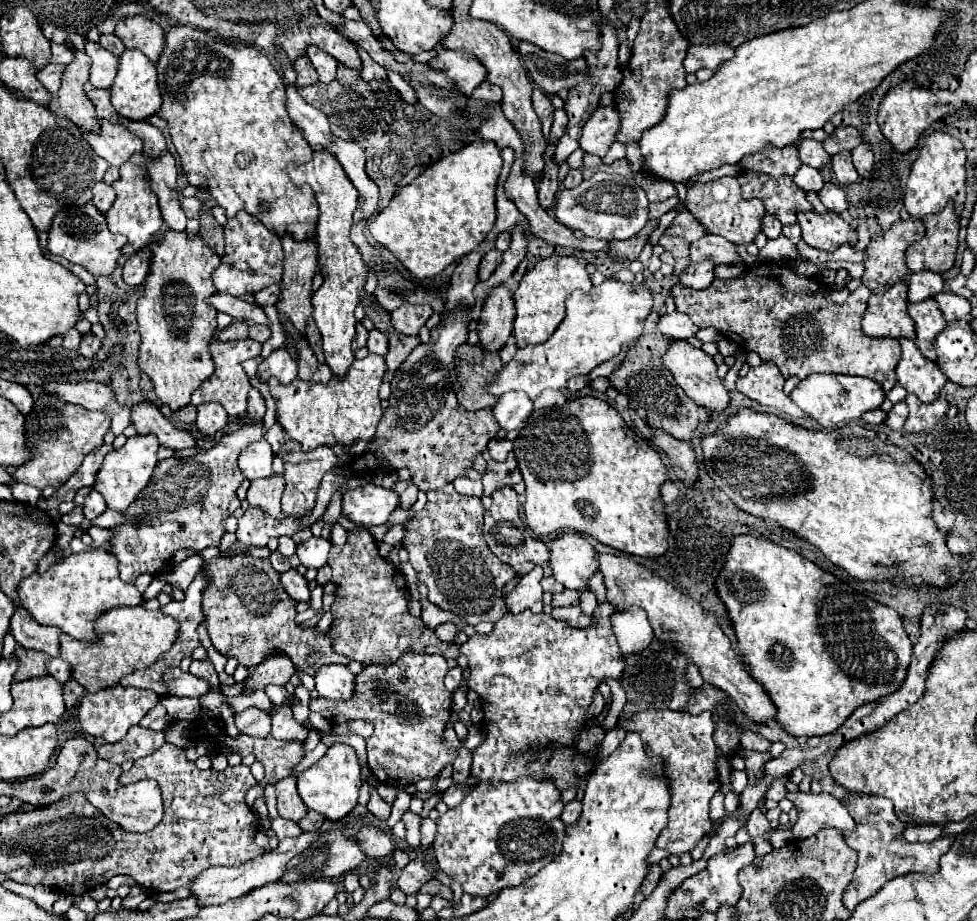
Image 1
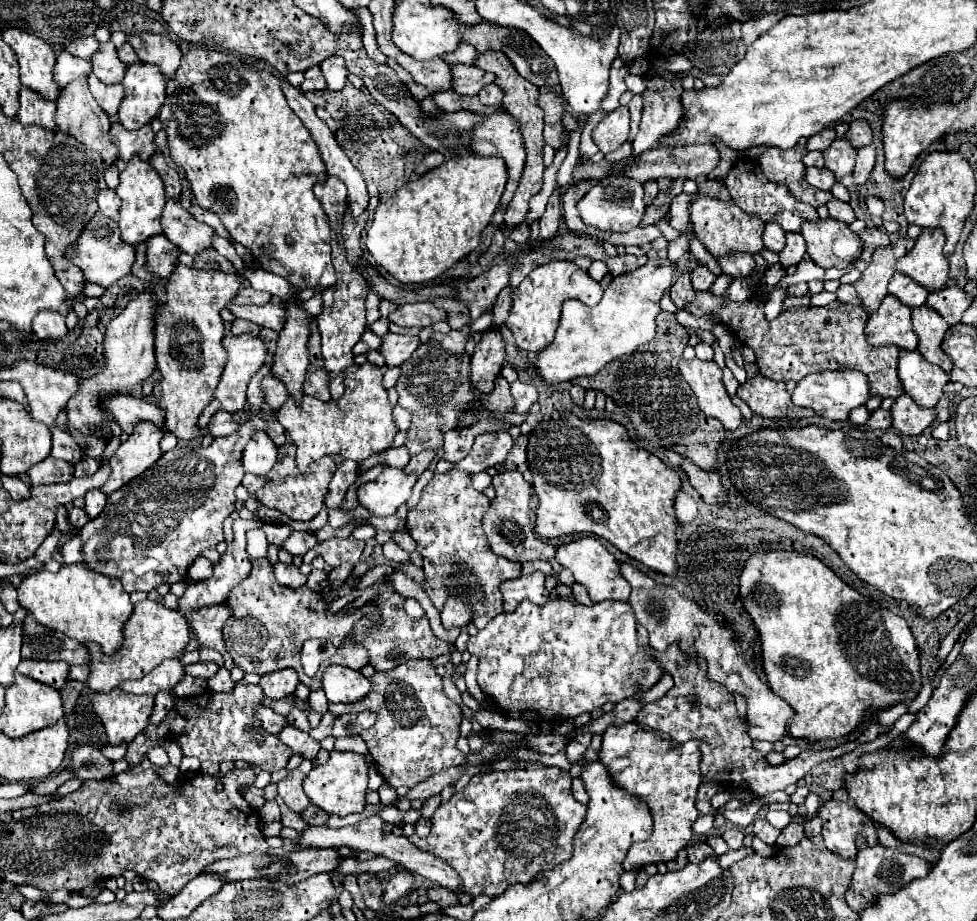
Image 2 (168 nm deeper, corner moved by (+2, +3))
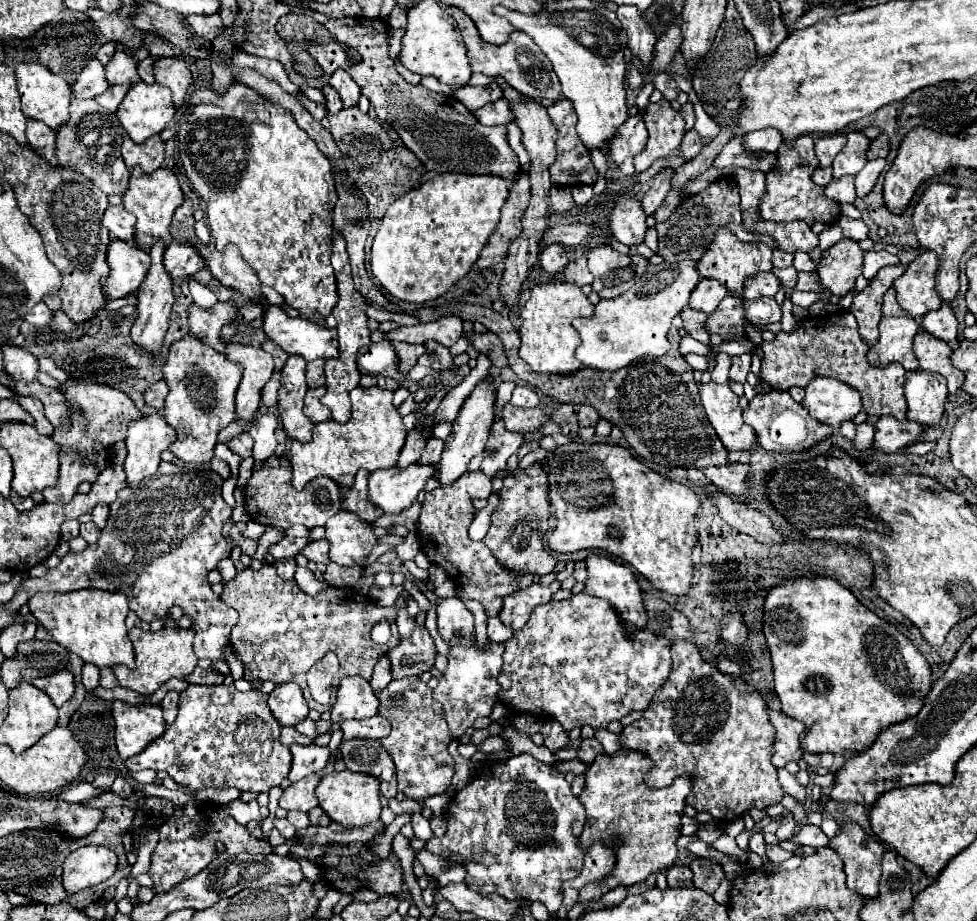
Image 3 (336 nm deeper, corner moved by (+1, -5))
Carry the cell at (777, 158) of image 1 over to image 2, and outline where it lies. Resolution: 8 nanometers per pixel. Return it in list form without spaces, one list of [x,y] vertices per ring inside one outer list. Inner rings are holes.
[[[800,140],[790,150],[776,150],[776,148],[768,150],[760,158],[760,166],[764,176],[770,182],[786,184],[788,192],[798,202],[806,202],[818,208],[818,206],[824,206],[828,200],[832,200],[832,194],[824,190],[816,190],[804,180],[804,172],[806,172],[806,166],[802,164],[804,154],[806,154],[806,146],[804,146],[804,140]]]

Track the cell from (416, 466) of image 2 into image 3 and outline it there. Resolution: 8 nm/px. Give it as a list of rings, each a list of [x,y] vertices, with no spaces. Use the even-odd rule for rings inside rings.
[[[431,438],[429,442],[427,442],[427,446],[425,446],[425,452],[421,454],[421,458],[417,460],[417,464],[431,464],[431,466],[435,466],[435,464],[439,464],[439,460],[441,460],[441,452],[443,452],[443,440],[437,440],[437,438]]]

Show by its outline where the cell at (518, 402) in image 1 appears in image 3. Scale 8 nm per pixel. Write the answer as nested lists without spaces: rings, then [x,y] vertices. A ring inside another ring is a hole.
[[[515,386],[513,396],[511,396],[511,404],[519,406],[519,408],[535,408],[539,404],[539,398],[537,398],[535,390],[531,390],[527,386]]]

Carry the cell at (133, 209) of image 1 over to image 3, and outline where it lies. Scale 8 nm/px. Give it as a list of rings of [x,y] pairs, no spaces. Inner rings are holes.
[[[135,168],[131,174],[131,180],[129,180],[129,188],[123,194],[125,210],[135,214],[135,218],[137,218],[133,242],[137,246],[145,246],[145,244],[153,246],[157,242],[171,244],[173,236],[169,232],[169,224],[171,224],[171,216],[173,216],[175,208],[181,202],[183,202],[183,192],[181,192],[181,186],[171,170],[159,168],[153,174],[143,174],[143,172],[139,172],[139,168]]]

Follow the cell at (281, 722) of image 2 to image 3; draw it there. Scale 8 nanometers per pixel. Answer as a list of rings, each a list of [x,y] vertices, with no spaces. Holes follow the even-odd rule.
[[[283,726],[281,728],[281,736],[279,736],[279,740],[285,744],[285,746],[289,746],[289,744],[313,744],[313,740],[311,738],[307,738],[307,736],[303,736],[303,734],[299,734],[295,728],[291,728],[291,726]]]

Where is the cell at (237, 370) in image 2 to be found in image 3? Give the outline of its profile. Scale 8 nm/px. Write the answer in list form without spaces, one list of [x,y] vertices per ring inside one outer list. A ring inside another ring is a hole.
[[[227,344],[225,354],[243,366],[243,378],[235,394],[235,412],[239,420],[251,422],[259,408],[259,392],[273,374],[273,358],[263,348],[245,344]]]

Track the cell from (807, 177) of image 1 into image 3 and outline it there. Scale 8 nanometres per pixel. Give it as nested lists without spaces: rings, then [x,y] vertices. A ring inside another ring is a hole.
[[[843,176],[843,178],[837,178],[837,180],[831,180],[823,192],[827,198],[831,200],[837,200],[837,202],[847,202],[847,204],[853,204],[855,202],[855,186],[853,186],[853,176]]]

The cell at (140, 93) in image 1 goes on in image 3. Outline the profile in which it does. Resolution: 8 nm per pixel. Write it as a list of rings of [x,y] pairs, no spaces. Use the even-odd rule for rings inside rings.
[[[133,84],[117,108],[117,118],[133,142],[159,134],[175,118],[171,90],[161,84]]]

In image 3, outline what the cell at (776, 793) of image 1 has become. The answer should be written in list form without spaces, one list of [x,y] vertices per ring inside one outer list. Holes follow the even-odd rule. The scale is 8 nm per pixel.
[[[679,640],[671,644],[671,660],[673,668],[667,678],[667,684],[659,688],[655,700],[649,704],[643,716],[633,724],[625,726],[619,736],[623,748],[647,752],[655,762],[653,772],[647,776],[649,786],[663,788],[673,778],[681,774],[691,774],[693,788],[687,796],[687,802],[697,812],[709,812],[717,822],[733,820],[749,812],[751,808],[765,810],[767,806],[781,802],[785,790],[781,788],[777,770],[771,762],[771,744],[775,730],[767,720],[767,704],[761,694],[745,682],[733,682],[713,664],[705,664],[693,642]]]

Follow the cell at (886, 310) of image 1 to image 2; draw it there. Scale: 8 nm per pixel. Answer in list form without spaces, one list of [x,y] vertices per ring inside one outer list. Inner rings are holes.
[[[886,296],[866,324],[866,338],[870,346],[898,346],[902,350],[916,350],[918,338],[912,330],[910,308],[900,304],[894,296]]]

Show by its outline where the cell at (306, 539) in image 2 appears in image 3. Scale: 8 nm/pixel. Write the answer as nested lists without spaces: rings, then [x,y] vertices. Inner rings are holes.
[[[285,536],[283,540],[279,540],[277,544],[271,546],[269,554],[273,558],[277,558],[277,560],[281,560],[281,558],[295,558],[307,544],[309,544],[307,538],[289,538],[289,536]]]

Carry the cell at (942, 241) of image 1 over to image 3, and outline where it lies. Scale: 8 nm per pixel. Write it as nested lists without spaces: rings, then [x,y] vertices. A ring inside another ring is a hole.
[[[925,250],[907,266],[905,274],[893,282],[897,290],[897,300],[909,316],[921,318],[927,312],[941,308],[943,300],[935,290],[935,272],[937,254]]]

